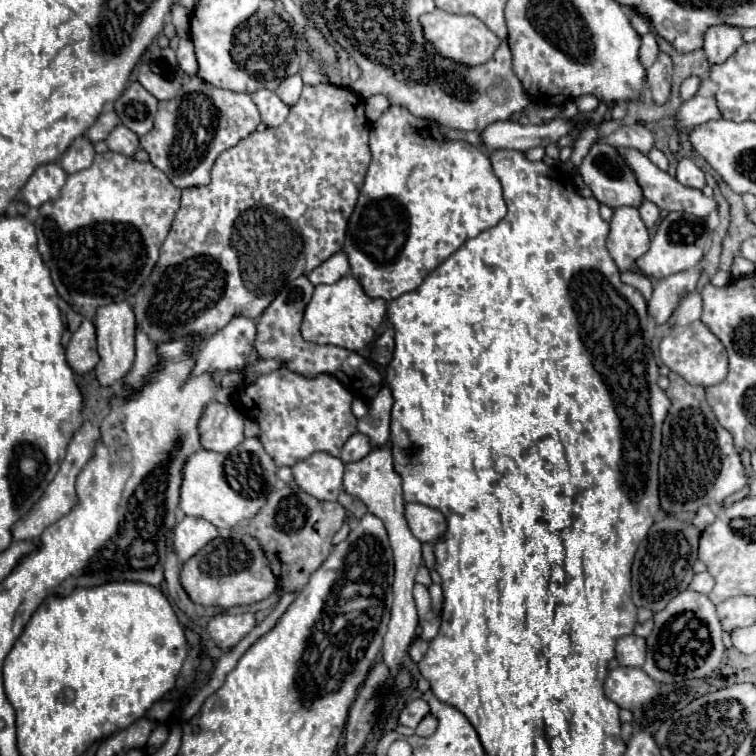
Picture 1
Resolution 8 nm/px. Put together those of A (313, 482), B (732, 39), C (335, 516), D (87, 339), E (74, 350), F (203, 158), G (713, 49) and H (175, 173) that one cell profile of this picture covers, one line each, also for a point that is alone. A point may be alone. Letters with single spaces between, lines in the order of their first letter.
A
B G
C
D E
F H

